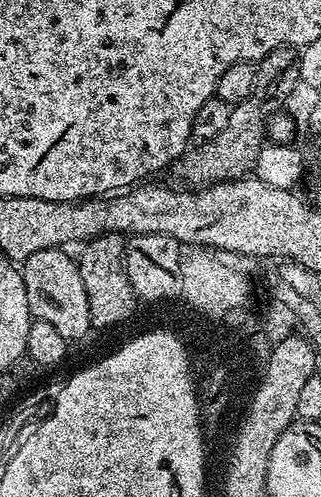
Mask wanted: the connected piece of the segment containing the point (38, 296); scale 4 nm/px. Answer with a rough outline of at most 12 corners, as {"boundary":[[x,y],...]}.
{"boundary":[[63,248],[21,264],[32,319],[92,333],[78,261]]}

